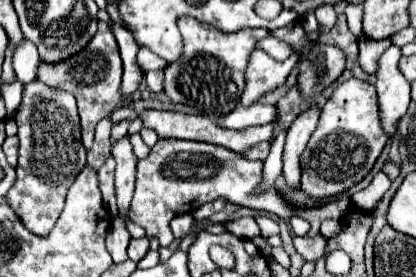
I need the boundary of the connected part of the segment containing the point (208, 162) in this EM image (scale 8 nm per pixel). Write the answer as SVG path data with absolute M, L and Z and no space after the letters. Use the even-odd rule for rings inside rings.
M160 139L150 155L138 161L135 192L132 199L132 221L146 229L148 239L158 239L160 247L170 247L174 235L170 231L170 219L182 213L194 213L200 205L210 203L218 197L224 197L230 203L270 211L282 219L290 219L292 215L302 215L310 221L308 236L312 238L318 233L320 223L324 219L342 219L344 211L350 207L350 197L342 197L336 201L328 201L318 207L298 207L288 203L276 187L268 187L262 193L254 193L262 183L262 161L250 161L242 153L228 151L226 147L198 141L180 141L180 139Z

